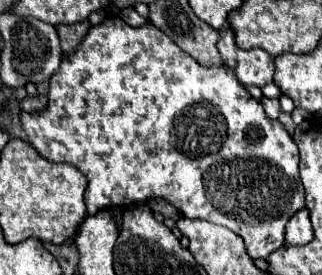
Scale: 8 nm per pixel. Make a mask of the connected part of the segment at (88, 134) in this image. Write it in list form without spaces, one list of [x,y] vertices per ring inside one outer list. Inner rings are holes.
[[[106,17],[100,25],[90,27],[86,37],[78,43],[74,53],[64,53],[62,63],[56,73],[50,77],[48,103],[44,109],[34,113],[20,113],[22,129],[28,135],[28,143],[48,161],[52,163],[68,163],[74,165],[88,179],[88,187],[84,193],[88,213],[96,213],[96,209],[126,209],[128,205],[146,203],[148,199],[164,199],[172,207],[176,207],[184,217],[204,219],[222,227],[232,229],[246,243],[246,251],[252,259],[268,259],[270,253],[282,247],[284,243],[284,225],[288,219],[306,207],[306,193],[298,175],[298,149],[288,131],[280,121],[266,119],[264,107],[256,101],[244,87],[238,85],[236,75],[226,65],[222,67],[200,67],[188,53],[184,53],[174,41],[168,41],[168,35],[160,33],[152,23],[144,27],[130,27],[120,17]]]

